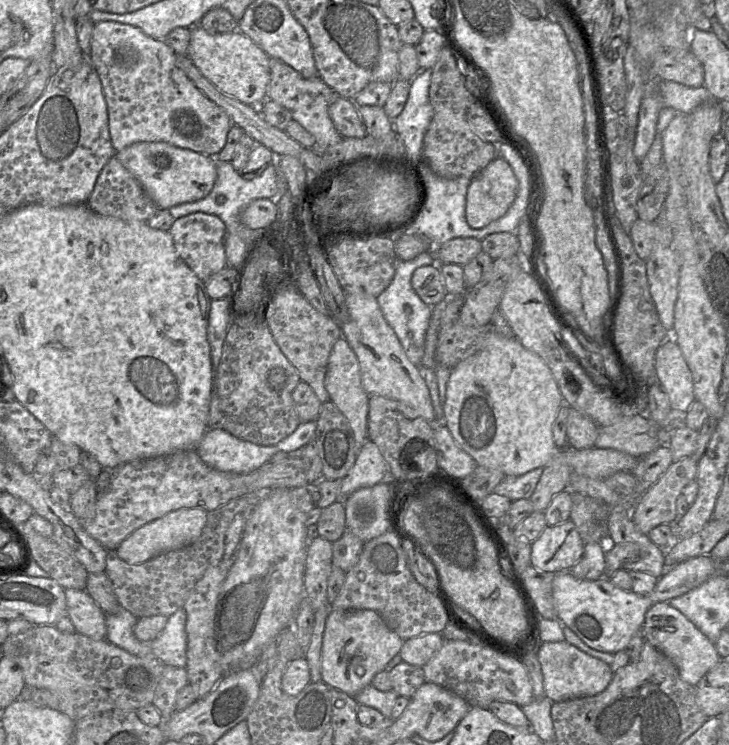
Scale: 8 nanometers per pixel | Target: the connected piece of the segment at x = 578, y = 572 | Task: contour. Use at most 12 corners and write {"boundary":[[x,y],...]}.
{"boundary":[[585,543],[570,570],[583,580],[606,575],[606,544]]}

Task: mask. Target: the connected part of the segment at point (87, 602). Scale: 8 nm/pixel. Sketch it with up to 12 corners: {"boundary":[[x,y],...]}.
{"boundary":[[65,589],[76,632],[106,640],[106,613],[84,590]]}

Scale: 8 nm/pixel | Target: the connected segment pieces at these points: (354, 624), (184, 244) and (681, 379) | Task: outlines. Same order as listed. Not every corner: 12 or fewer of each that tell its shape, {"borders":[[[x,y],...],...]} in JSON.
{"borders":[[[332,610],[322,682],[356,695],[404,640],[374,610]],[[194,212],[169,233],[204,283],[226,268],[225,223]],[[675,340],[655,355],[657,382],[671,408],[695,401],[692,372]]]}

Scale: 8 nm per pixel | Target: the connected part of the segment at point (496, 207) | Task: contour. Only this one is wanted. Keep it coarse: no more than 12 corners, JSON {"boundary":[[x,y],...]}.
{"boundary":[[502,157],[471,179],[468,225],[480,229],[504,216],[518,179]]}

